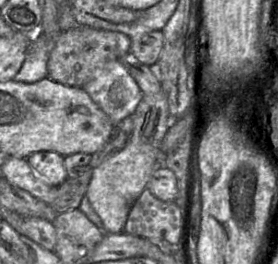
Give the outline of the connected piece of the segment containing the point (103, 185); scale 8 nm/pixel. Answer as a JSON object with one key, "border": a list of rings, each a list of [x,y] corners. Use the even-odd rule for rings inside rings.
{"border":[[[163,92],[144,95],[133,113],[134,129],[128,143],[116,154],[105,160],[93,171],[87,187],[86,197],[96,214],[100,217],[105,233],[123,232],[129,211],[141,195],[155,169],[158,149],[163,138],[177,118],[169,112],[168,100]]]}

